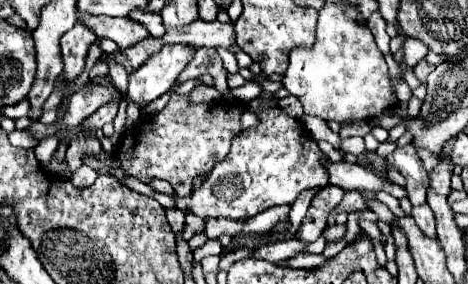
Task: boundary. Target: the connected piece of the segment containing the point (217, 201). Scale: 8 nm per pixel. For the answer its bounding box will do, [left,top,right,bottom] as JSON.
[177,109,327,221]

